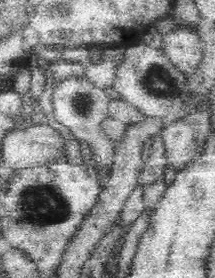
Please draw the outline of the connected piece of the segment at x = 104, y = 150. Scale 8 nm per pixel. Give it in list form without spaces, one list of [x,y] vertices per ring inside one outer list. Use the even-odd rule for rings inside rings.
[[[85,76],[57,81],[52,99],[55,120],[68,127],[76,140],[85,141],[91,147],[94,153],[92,161],[100,167],[96,174],[101,185],[101,193],[104,191],[104,184],[109,180],[108,171],[111,171],[114,159],[114,143],[101,128],[102,121],[109,116],[108,101],[111,101],[111,98],[108,98],[105,90],[94,85]]]

